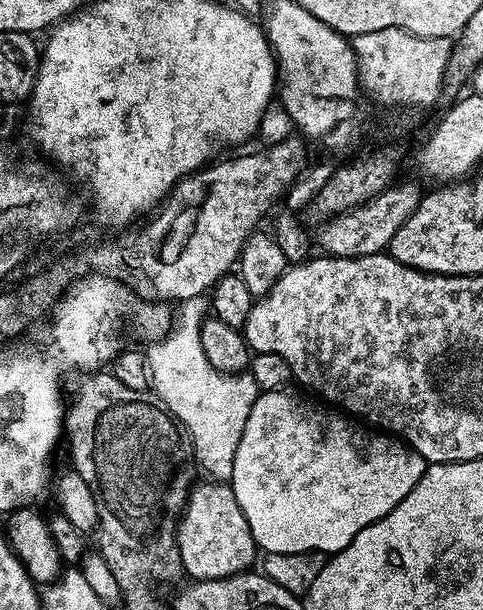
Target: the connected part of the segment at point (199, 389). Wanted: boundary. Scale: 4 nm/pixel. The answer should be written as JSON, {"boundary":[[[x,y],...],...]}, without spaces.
{"boundary":[[[206,297],[182,302],[174,311],[167,333],[150,343],[151,350],[146,351],[146,356],[153,393],[185,424],[195,445],[198,469],[202,473],[204,470],[208,479],[227,482],[233,476],[233,460],[237,456],[237,444],[241,444],[241,432],[245,432],[245,420],[249,420],[249,412],[261,391],[250,372],[217,372],[217,368],[205,360],[199,329],[208,314],[209,302]]]}

